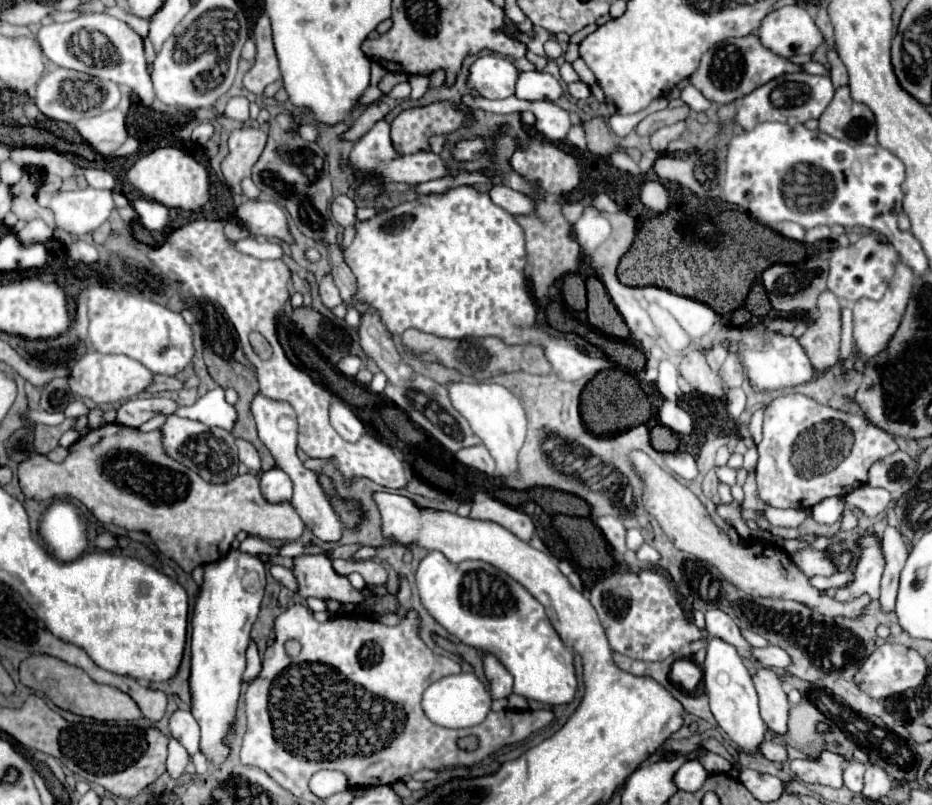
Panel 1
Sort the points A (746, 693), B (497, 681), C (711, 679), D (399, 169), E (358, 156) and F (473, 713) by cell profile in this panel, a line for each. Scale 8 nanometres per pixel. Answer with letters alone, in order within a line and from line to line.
A C
B
D E
F

